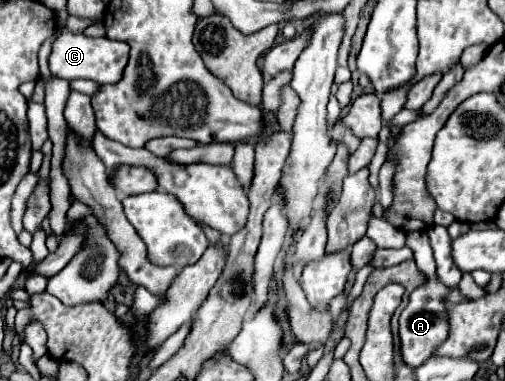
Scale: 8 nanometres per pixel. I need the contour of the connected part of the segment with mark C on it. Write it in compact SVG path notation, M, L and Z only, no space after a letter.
M62 30L52 44L52 54L48 58L50 72L64 80L86 78L98 84L114 84L122 78L122 70L128 62L130 46L126 42L116 42L110 38L88 38L84 34L74 34L70 30Z

